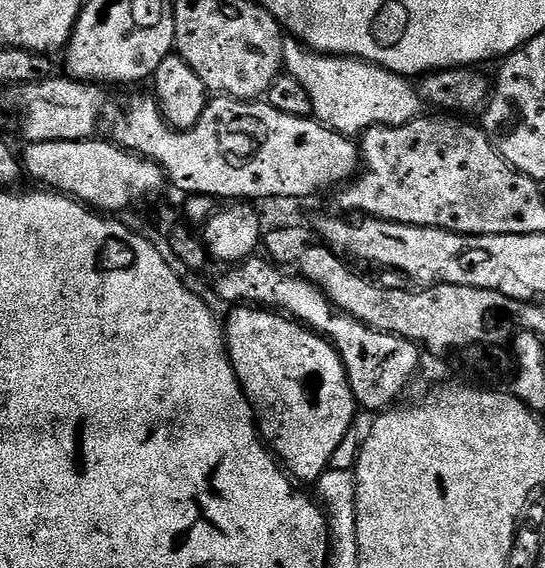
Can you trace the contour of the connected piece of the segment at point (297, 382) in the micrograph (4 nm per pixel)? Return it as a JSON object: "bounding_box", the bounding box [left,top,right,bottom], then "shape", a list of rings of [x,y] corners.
{"bounding_box":[225,307,357,482],"shape":[[[235,307],[230,312],[225,317],[227,354],[255,411],[259,436],[296,482],[318,482],[357,414],[341,355],[326,337],[278,311]]]}

